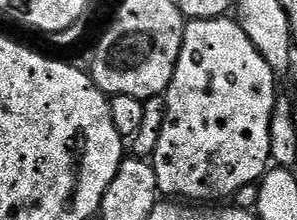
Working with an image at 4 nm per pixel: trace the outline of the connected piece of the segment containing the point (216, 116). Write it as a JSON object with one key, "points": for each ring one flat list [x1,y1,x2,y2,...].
{"points":[[226,16,184,24,181,55,165,94,165,123,153,158,159,192,164,198,215,203,218,197,230,198,239,189,254,186,267,173,271,161,269,119,277,96,275,81,277,74,265,63,261,51,249,43,249,35,241,31,238,20]]}

